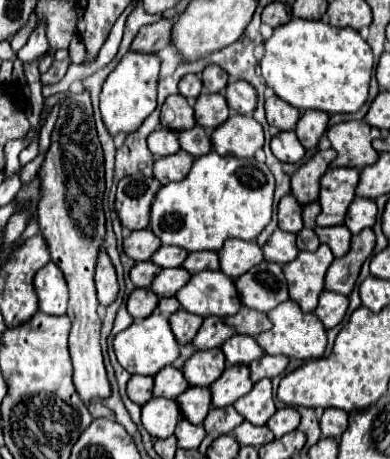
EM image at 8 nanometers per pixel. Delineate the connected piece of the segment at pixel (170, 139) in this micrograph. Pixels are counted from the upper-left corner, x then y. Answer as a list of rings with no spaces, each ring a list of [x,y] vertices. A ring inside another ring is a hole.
[[[167,128],[153,130],[147,138],[147,144],[149,144],[149,150],[153,156],[171,156],[179,150],[177,132],[167,130]]]

